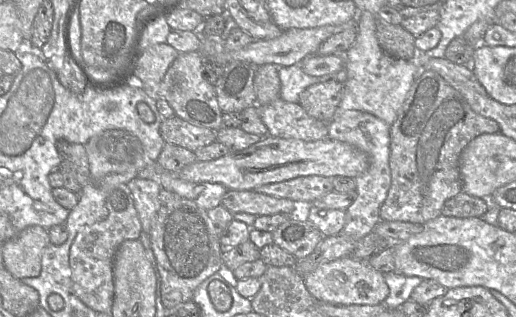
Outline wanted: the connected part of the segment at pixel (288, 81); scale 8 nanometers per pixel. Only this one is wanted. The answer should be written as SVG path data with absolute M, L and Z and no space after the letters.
M293 64L279 67L279 77L281 81L280 97L287 102L297 103L300 93L312 84L329 79L336 79L343 84L346 79L346 71L342 69L335 75L314 77L306 74L301 64Z

